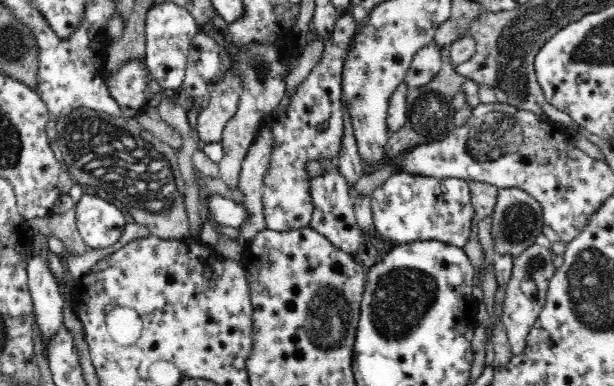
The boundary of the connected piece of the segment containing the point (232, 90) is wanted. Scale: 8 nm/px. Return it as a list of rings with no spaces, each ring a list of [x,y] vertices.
[[[233,68],[211,89],[208,105],[198,114],[196,128],[202,144],[220,142],[226,122],[237,110],[241,81]]]

